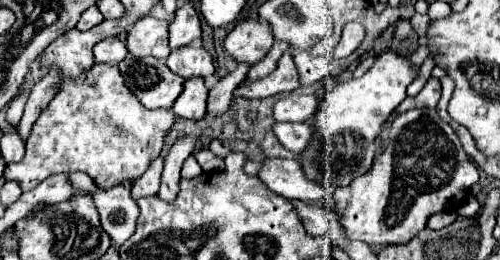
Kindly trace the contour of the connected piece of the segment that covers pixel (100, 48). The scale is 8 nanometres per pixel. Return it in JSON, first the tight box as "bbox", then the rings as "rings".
{"bbox":[93,38,127,64],"rings":[[[105,38],[93,46],[95,62],[107,62],[107,64],[117,64],[127,56],[127,46],[119,38]]]}

